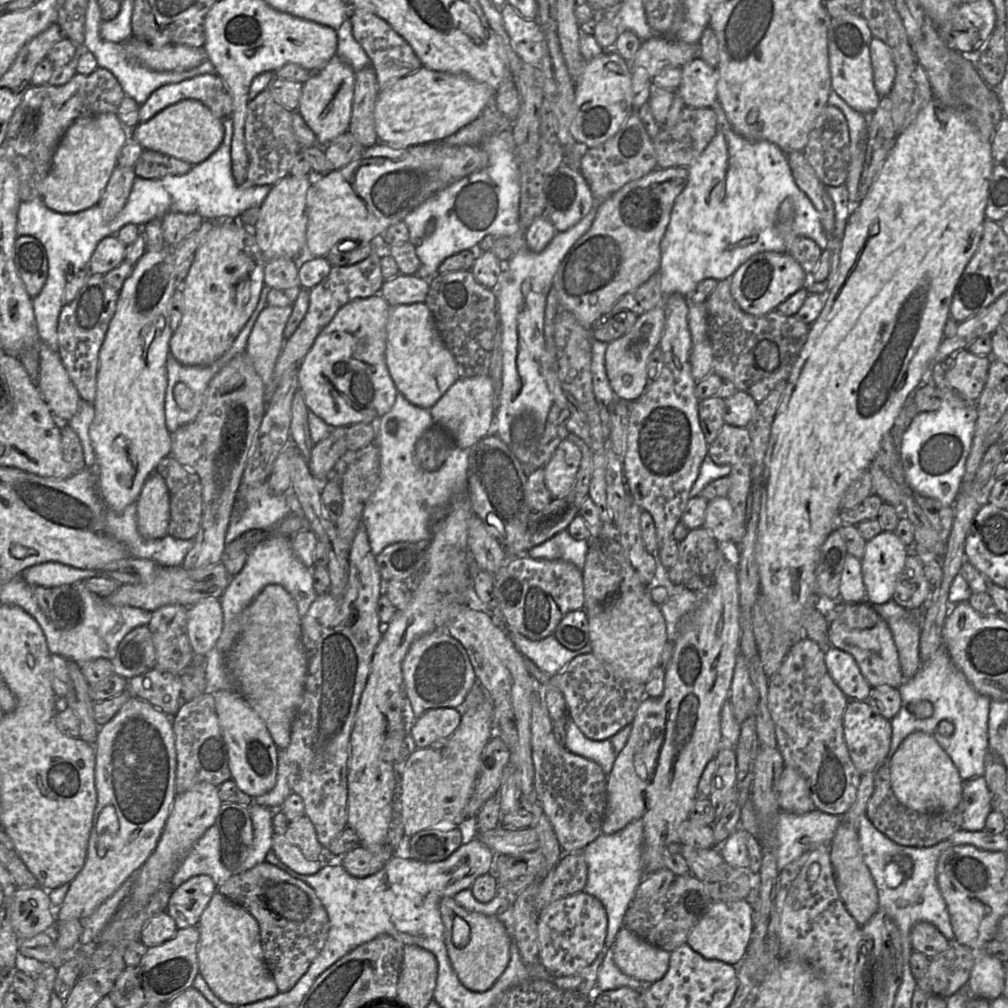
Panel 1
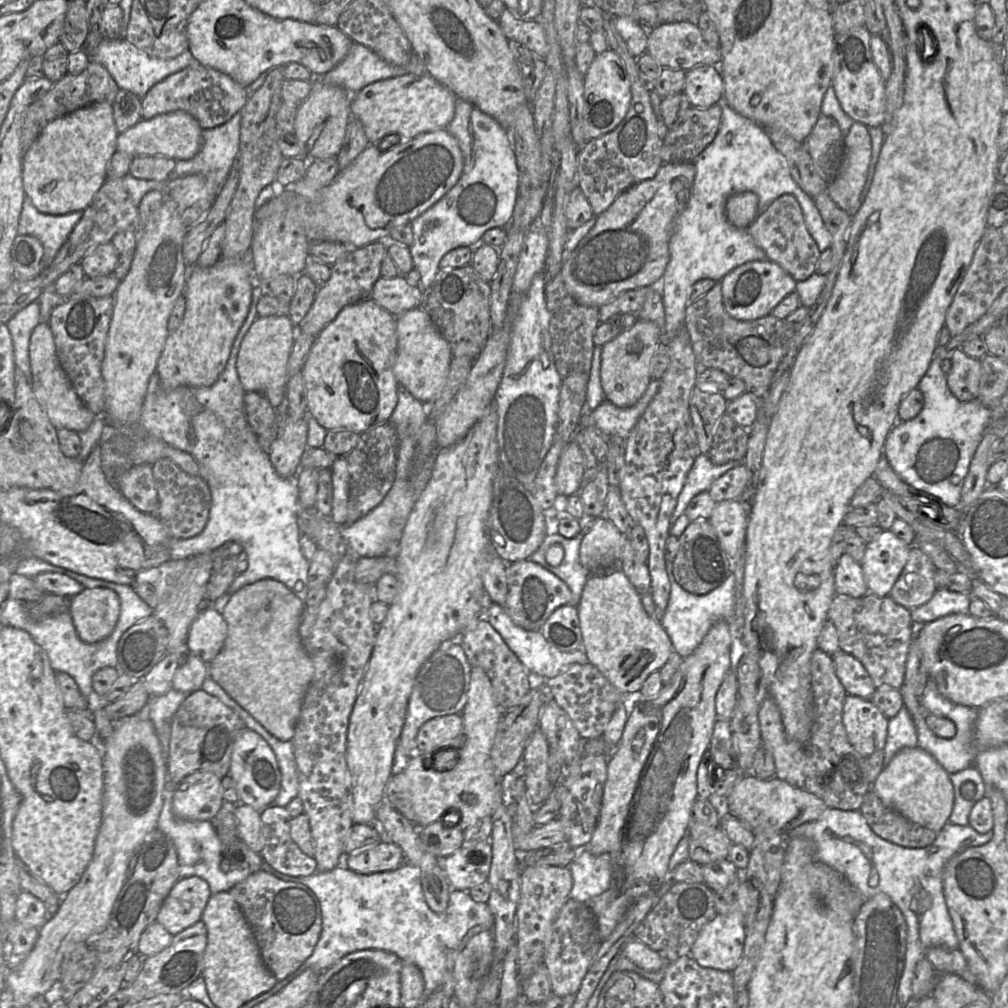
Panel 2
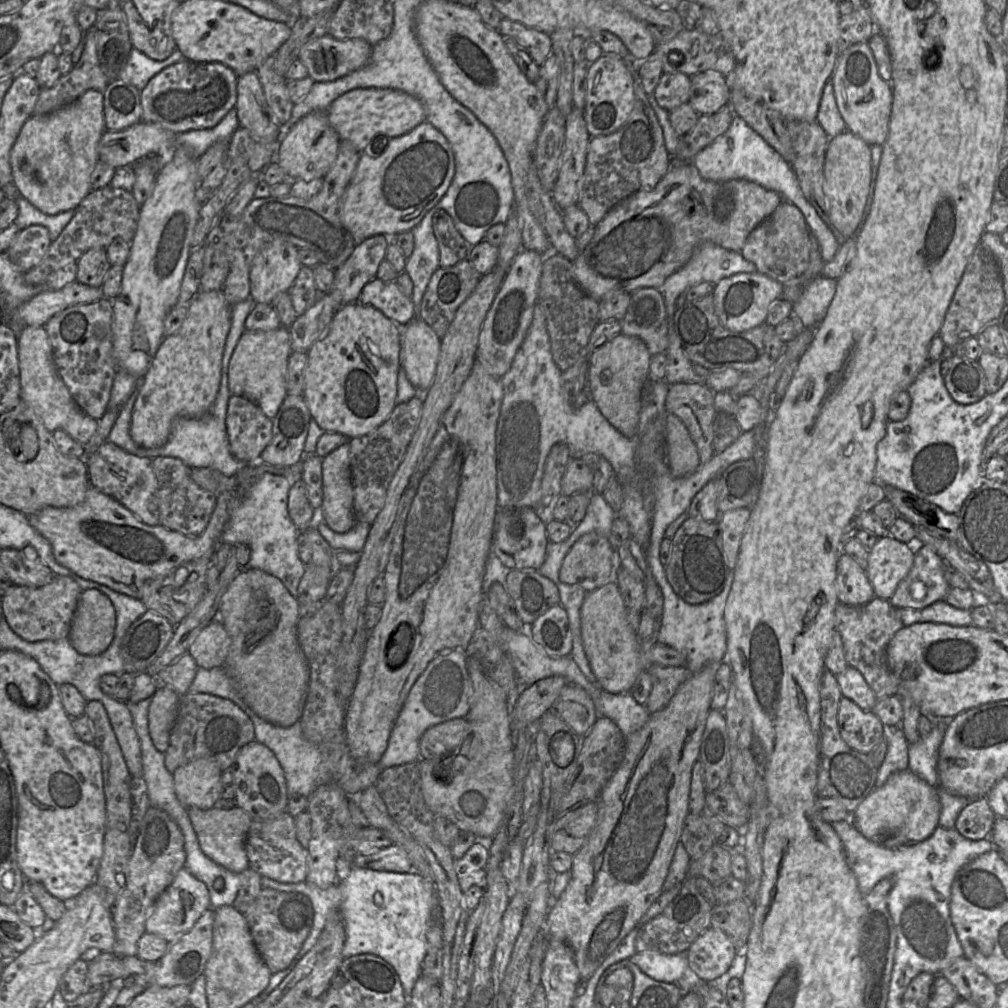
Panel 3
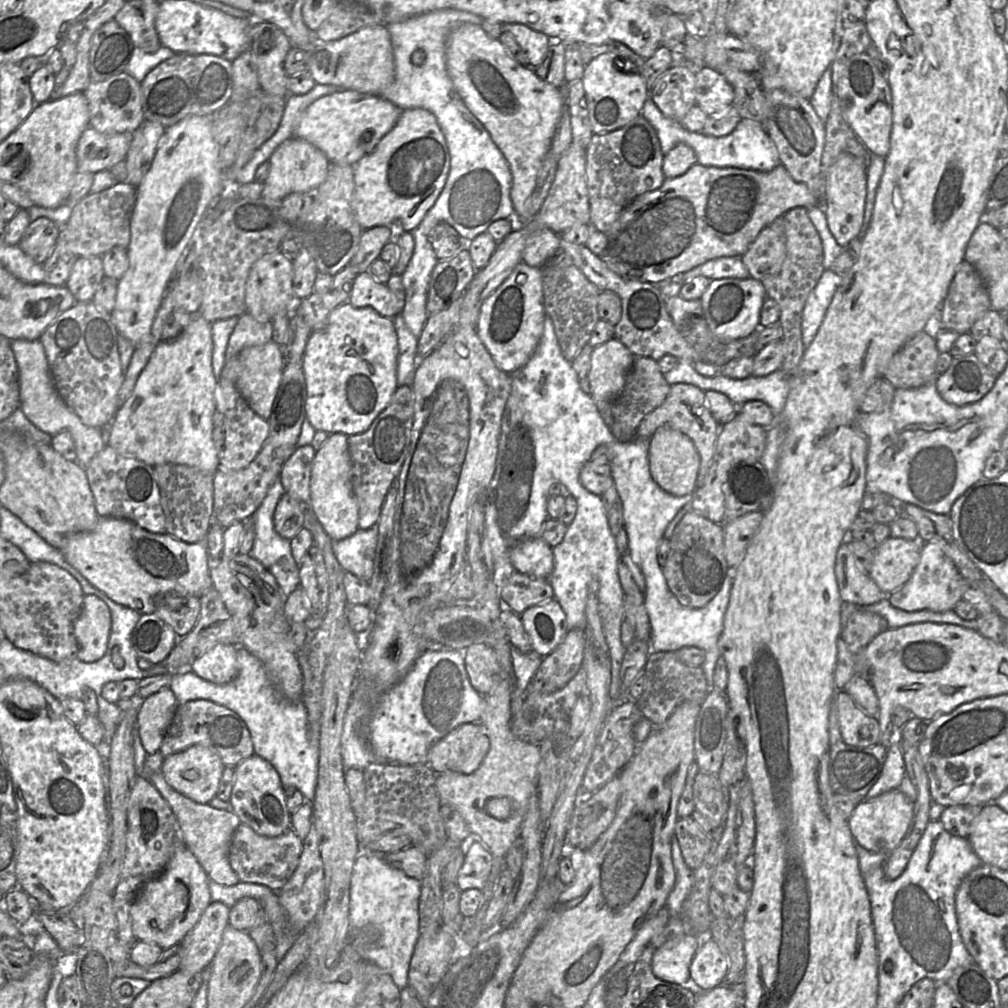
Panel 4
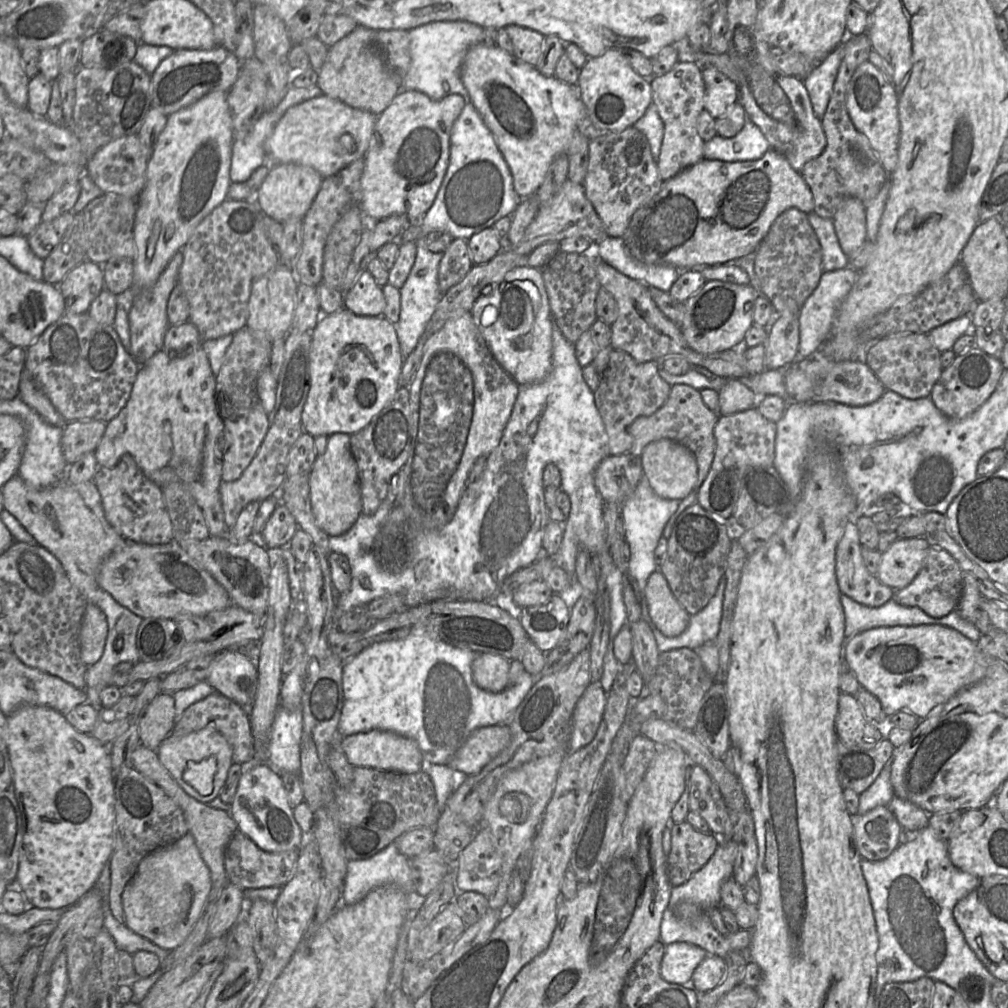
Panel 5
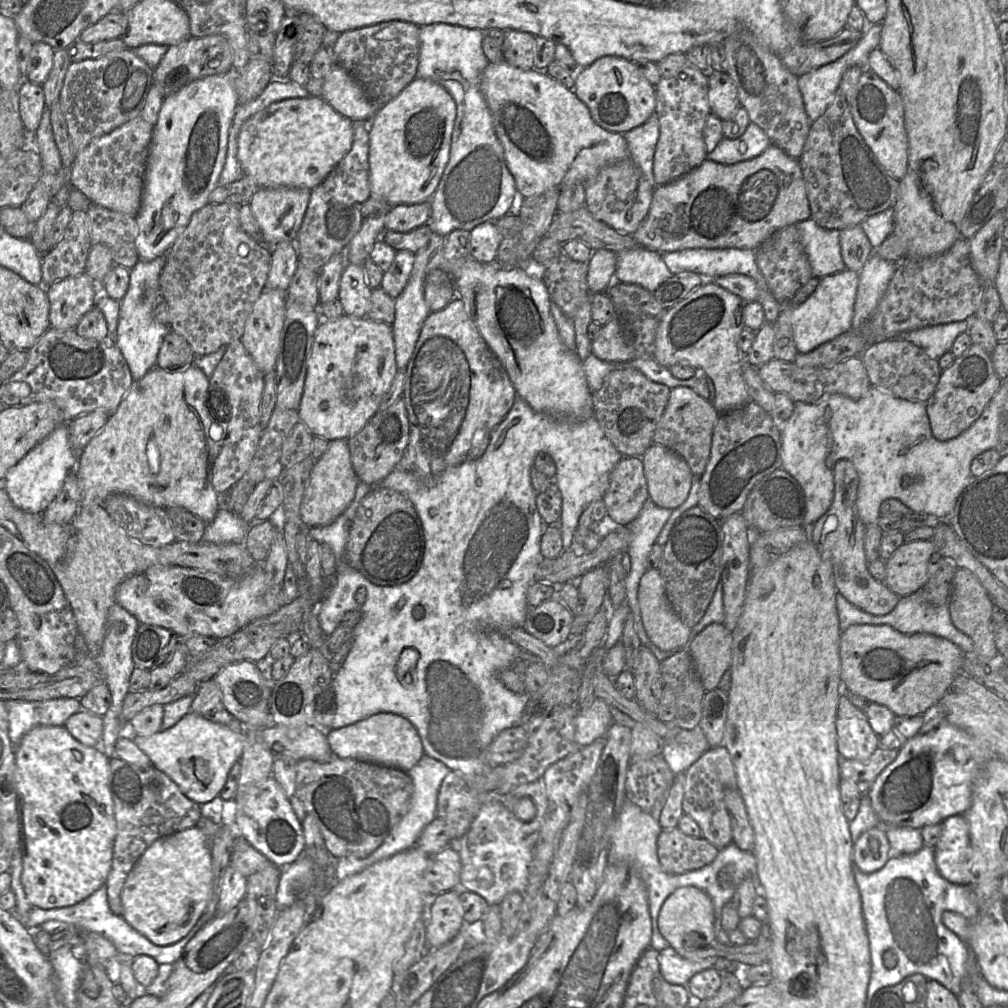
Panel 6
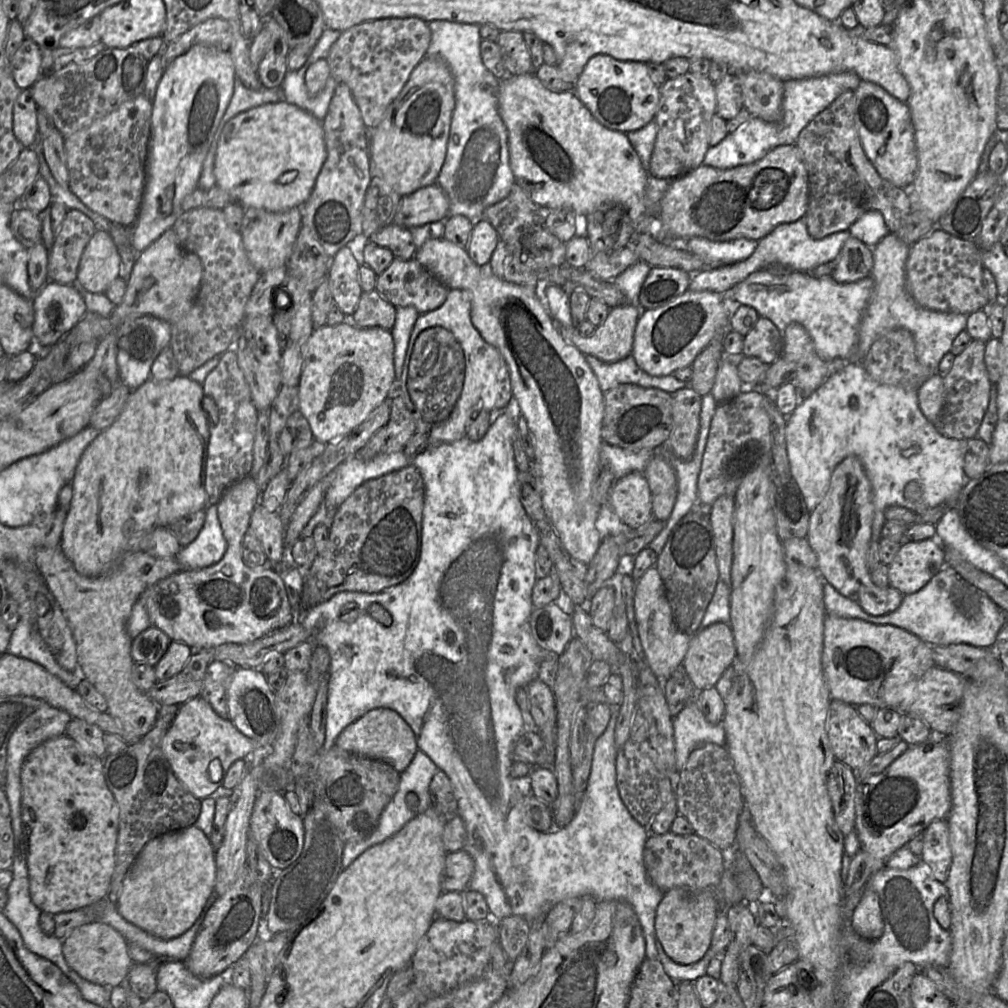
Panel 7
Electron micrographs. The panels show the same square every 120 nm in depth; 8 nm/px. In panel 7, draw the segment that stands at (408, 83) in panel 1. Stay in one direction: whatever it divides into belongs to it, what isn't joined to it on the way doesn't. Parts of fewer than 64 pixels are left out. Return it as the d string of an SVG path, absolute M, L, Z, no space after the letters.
M286 101L267 103L231 118L220 135L214 162L216 186L227 192L232 202L270 212L302 207L310 197L327 158L322 122L308 111Z

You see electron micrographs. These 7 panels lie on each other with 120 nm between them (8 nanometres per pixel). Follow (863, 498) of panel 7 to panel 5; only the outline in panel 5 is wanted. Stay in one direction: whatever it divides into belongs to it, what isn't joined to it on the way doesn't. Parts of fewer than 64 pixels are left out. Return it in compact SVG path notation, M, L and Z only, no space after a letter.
M854 519L847 522L835 553L835 574L839 590L858 603L880 607L893 598L894 590L866 568L859 532Z

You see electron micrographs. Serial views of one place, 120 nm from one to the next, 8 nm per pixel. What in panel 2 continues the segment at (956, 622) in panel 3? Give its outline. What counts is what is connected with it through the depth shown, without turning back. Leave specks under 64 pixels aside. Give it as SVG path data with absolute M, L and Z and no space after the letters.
M937 590L927 603L910 610L915 625L924 625L951 614L969 614L971 593Z

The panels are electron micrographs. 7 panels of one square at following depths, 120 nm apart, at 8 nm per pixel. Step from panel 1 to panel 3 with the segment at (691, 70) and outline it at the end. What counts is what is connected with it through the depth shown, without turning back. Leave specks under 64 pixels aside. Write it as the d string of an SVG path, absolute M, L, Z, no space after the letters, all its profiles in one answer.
M707 70L691 77L689 104L699 115L730 107L730 87L725 75Z

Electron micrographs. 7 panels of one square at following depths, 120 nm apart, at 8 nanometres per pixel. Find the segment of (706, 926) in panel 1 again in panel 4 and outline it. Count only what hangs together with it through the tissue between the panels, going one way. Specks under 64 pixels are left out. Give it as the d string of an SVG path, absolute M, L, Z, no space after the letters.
M706 936L700 942L690 965L690 978L702 989L709 990L724 984L729 963L718 944Z

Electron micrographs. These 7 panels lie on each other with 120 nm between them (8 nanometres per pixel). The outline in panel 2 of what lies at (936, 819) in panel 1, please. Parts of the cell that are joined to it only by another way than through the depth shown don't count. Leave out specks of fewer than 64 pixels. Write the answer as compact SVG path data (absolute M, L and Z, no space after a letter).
M872 790L865 795L859 811L876 835L896 845L924 848L930 846L938 834L884 806Z

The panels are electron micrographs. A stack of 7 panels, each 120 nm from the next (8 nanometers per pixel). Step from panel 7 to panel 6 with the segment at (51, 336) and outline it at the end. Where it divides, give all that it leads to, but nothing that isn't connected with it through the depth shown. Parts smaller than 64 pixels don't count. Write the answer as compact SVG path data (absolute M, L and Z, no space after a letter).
M85 273L44 286L49 300L50 327L74 329L80 319L94 306L98 285Z

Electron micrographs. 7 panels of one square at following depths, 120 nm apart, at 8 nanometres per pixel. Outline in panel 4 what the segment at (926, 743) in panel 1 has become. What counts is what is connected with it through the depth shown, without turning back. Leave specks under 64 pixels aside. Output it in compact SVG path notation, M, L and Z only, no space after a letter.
M897 788L870 800L859 802L848 820L848 824L857 844L869 851L889 855L906 836L913 815L914 802Z

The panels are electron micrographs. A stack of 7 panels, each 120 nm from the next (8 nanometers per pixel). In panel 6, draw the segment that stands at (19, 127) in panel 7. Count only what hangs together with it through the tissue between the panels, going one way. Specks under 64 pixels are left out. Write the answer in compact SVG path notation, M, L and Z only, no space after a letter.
M23 80L18 88L19 114L25 130L35 133L45 109L44 91L41 84Z

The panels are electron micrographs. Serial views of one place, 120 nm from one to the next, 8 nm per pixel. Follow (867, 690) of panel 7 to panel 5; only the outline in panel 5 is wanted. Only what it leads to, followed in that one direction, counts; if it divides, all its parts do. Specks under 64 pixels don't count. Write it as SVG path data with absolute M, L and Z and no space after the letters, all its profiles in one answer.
M925 624L918 626L880 626L871 628L847 640L844 644L843 652L843 659L855 673L861 687L874 694L881 702L883 711L887 716L886 721L889 721L889 718L898 711L909 711L916 715L919 719L927 718L929 712L935 706L942 706L942 704L946 703L960 690L980 681L985 676L987 669L987 660L991 658L991 656L986 653L982 653L981 650L979 650L977 642L968 639L955 629L938 624Z

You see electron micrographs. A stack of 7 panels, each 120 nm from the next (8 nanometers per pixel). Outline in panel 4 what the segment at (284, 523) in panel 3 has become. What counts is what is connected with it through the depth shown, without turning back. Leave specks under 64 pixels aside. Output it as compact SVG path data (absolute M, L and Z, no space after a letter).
M277 479L270 487L266 497L259 508L249 519L254 523L255 540L250 555L259 561L275 578L282 593L288 597L300 586L299 567L296 564L292 552L290 540L282 538L274 528L274 512L276 506L285 493L281 480Z

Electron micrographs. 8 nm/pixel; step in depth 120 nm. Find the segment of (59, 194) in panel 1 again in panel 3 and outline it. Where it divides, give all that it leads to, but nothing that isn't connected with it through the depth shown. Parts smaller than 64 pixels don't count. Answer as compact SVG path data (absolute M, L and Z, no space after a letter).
M88 90L78 99L53 112L31 115L23 125L10 152L13 182L21 197L47 215L75 210L91 192L90 177L99 161L98 145L105 129L104 96L99 90Z

